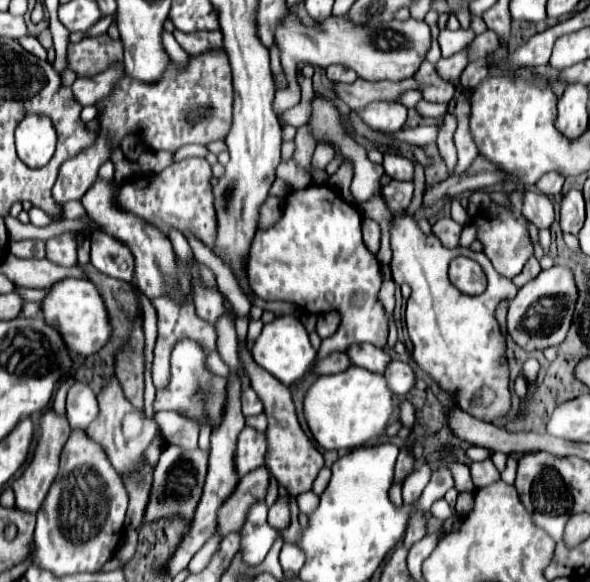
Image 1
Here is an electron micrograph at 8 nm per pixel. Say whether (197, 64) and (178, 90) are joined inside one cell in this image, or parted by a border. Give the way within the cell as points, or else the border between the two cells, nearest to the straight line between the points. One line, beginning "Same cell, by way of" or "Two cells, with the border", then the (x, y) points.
Same cell, by way of (182, 93)

